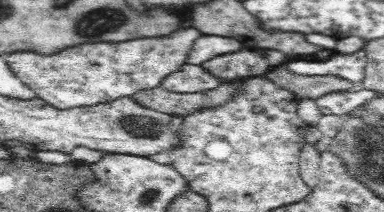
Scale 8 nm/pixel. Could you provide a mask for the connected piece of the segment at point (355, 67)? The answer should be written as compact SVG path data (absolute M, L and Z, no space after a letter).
M362 47L360 51L354 53L336 53L332 59L323 60L324 63L318 63L317 59L297 59L292 61L288 67L294 73L302 73L302 75L316 75L316 77L324 77L324 75L332 75L346 81L362 81L364 77L364 61L366 61L366 49Z

